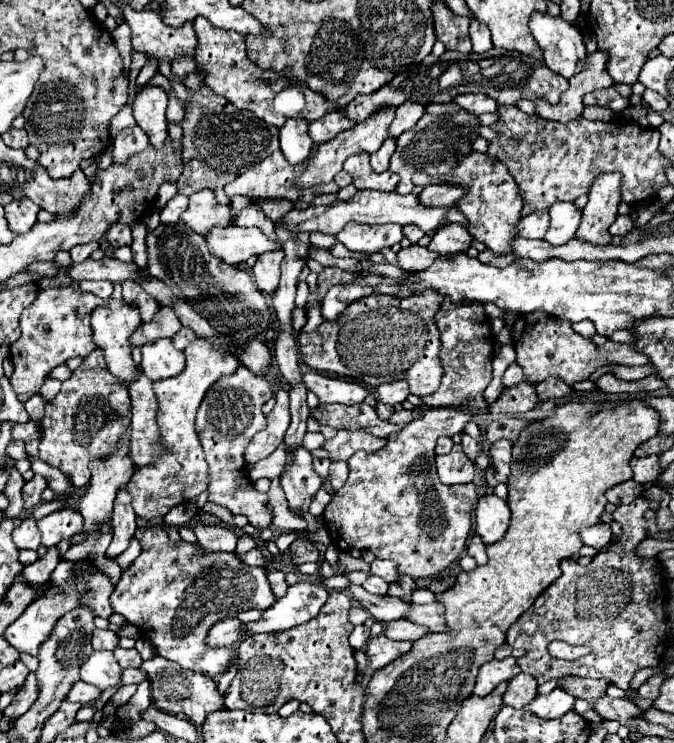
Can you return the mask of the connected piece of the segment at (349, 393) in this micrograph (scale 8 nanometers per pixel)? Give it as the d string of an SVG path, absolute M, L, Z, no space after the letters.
M316 371L304 373L302 383L306 385L308 391L316 393L320 403L356 405L356 403L362 403L364 397L368 395L368 389L360 383L346 381L346 379L336 379L336 377L326 377L326 375L316 373Z

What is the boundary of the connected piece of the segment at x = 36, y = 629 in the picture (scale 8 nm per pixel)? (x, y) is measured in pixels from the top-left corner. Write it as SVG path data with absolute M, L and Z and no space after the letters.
M60 561L58 567L54 569L52 573L52 587L48 589L48 593L44 597L40 597L38 601L34 601L4 633L6 641L16 647L18 651L22 653L28 653L28 655L36 655L38 653L38 647L42 641L46 641L46 637L50 635L50 631L54 629L56 621L72 611L76 605L88 605L90 609L94 609L94 613L98 617L104 617L108 619L112 615L112 607L110 607L110 593L114 591L114 585L110 583L110 579L94 569L90 573L78 573L78 575L72 575L72 569L74 569L74 563L70 561Z

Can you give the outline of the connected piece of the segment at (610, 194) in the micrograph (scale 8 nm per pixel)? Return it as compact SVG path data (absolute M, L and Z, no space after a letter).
M602 173L596 177L588 195L588 203L582 210L581 223L575 238L593 245L611 243L612 236L608 229L618 215L618 205L621 202L618 193L620 181L622 177L618 177L618 173Z

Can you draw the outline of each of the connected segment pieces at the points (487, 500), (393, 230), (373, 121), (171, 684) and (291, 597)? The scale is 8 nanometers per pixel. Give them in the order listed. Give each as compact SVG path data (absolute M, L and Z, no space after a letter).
M494 493L484 495L476 503L476 533L486 545L500 541L510 525L510 509L504 499Z
M346 225L342 233L336 235L336 239L346 245L350 251L364 251L364 253L376 253L384 247L392 247L394 243L400 243L404 237L400 225Z
M382 107L380 111L373 113L367 120L362 123L356 124L356 127L340 133L338 137L334 137L332 141L328 143L322 143L318 147L318 151L312 155L306 171L294 181L294 187L300 187L300 189L306 189L306 187L314 187L314 185L320 185L320 183L330 183L334 179L334 175L338 171L342 171L342 165L344 161L350 157L350 155L358 155L360 152L366 152L369 155L378 151L380 145L388 139L388 127L390 123L394 121L394 113L396 113L396 107Z
M154 657L154 659L148 659L140 665L148 677L150 677L150 687L152 687L152 699L156 703L156 707L160 711L166 711L166 713L186 713L186 717L194 723L194 725L202 725L206 721L206 717L214 711L220 711L224 709L224 697L222 693L218 691L216 683L206 677L206 675L200 675L196 671L188 671L188 669L182 669L180 665L174 665L172 661L166 661L164 657Z
M300 581L288 587L288 593L282 599L276 599L276 603L262 613L260 621L246 623L242 627L244 637L258 633L278 633L302 625L320 613L326 599L328 591L320 583Z

